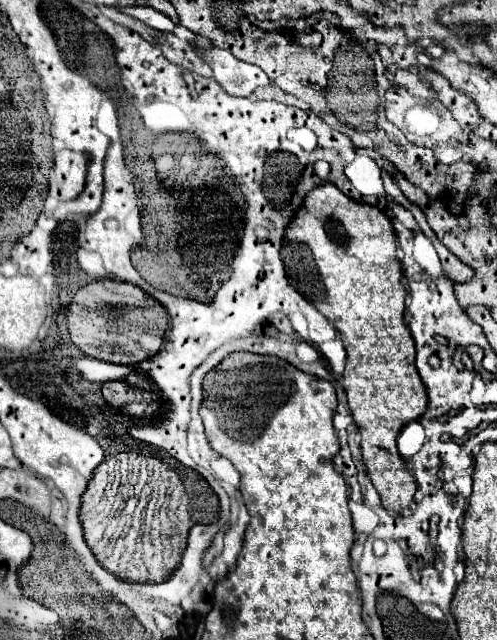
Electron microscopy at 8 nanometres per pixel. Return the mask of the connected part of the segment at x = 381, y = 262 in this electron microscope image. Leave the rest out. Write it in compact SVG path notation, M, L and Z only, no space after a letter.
M323 183L305 195L301 207L295 209L291 221L287 223L281 259L285 263L291 285L341 333L341 341L347 351L347 363L339 383L347 391L349 409L361 433L361 453L367 475L377 489L383 507L401 511L413 503L417 485L415 477L397 451L395 439L405 423L421 417L423 409L427 407L427 393L415 369L415 343L409 327L403 321L407 291L401 285L401 263L397 259L391 221L379 207L359 203L341 193L333 183Z

